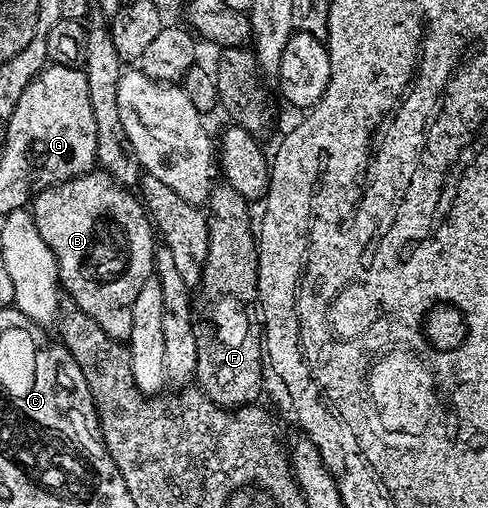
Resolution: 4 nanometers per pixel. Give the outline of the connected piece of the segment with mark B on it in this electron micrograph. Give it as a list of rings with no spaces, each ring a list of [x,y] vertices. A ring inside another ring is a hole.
[[[92,171],[82,173],[79,177],[69,179],[60,185],[49,187],[45,191],[41,191],[33,198],[33,204],[30,206],[30,211],[35,217],[37,223],[37,231],[41,231],[41,239],[45,239],[45,243],[53,251],[55,262],[59,268],[59,280],[62,288],[67,293],[73,304],[81,311],[85,311],[85,315],[89,315],[89,319],[93,319],[93,323],[97,323],[97,327],[101,327],[101,331],[105,335],[109,335],[114,341],[126,342],[129,331],[133,331],[133,303],[137,299],[137,294],[140,293],[141,287],[145,287],[145,283],[152,280],[153,270],[155,268],[155,255],[157,252],[156,236],[153,234],[153,222],[146,209],[143,208],[143,202],[138,196],[135,197],[130,188],[118,185],[113,178],[102,171]]]

